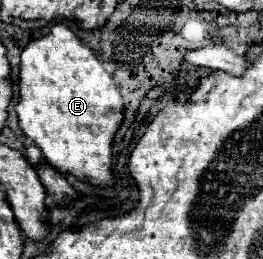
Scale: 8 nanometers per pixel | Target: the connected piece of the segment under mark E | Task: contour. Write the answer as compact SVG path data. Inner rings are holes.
M64 24L52 26L50 34L42 36L42 38L38 38L38 40L32 40L32 42L24 48L24 52L22 52L22 68L20 68L20 100L18 100L18 104L16 104L18 124L20 124L22 132L24 132L28 138L32 138L32 140L36 142L36 146L42 150L42 154L46 156L46 162L50 162L52 168L58 168L58 172L62 172L62 174L72 174L72 176L76 176L78 180L88 182L88 184L94 184L94 186L112 186L112 184L114 184L114 176L112 176L112 168L110 168L110 166L112 166L112 142L114 142L114 136L116 136L116 132L118 132L118 128L120 128L120 124L122 124L122 120L124 120L124 108L126 108L126 106L124 106L124 100L122 100L122 96L120 96L118 86L114 86L114 78L104 70L104 66L102 66L102 62L96 58L96 54L94 54L90 48L86 48L86 44L82 44L82 42L74 36L74 32L72 32L70 28L66 28Z

